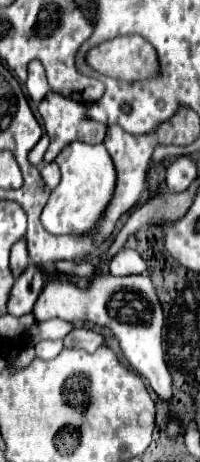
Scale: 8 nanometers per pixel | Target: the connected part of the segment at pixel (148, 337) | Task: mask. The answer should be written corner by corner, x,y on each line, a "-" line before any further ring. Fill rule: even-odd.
100,273
86,285
86,289
80,289
70,279
50,279
44,285
34,305
32,315
36,321
48,321
58,317
70,323
88,321
92,325
110,329
112,335
118,339
128,365
140,377
148,379
150,387
158,393
158,397
162,399
172,397
172,389
170,389
172,379
164,363
164,351
162,351
162,325
164,325
162,303
148,275
114,277
110,273

